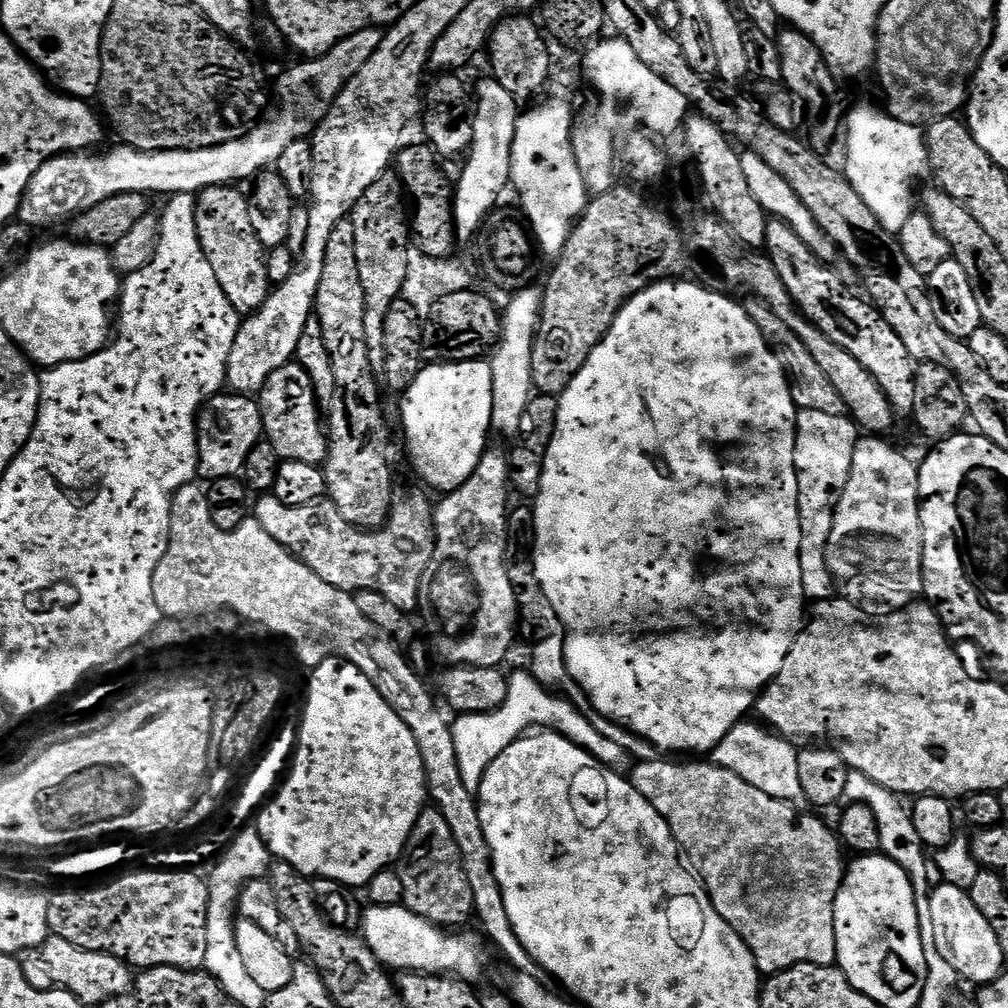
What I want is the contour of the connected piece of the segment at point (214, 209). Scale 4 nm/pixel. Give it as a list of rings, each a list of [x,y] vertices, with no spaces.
[[[219,184],[203,188],[196,196],[196,225],[206,262],[222,286],[222,294],[230,298],[230,306],[241,314],[251,314],[266,302],[270,285],[266,274],[266,249],[258,242],[254,226],[250,222],[249,197],[236,186]]]

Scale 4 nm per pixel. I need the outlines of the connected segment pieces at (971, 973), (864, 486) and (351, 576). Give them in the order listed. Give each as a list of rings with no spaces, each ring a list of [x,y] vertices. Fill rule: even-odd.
[[[937,883],[932,889],[930,906],[926,913],[926,924],[932,927],[931,940],[938,946],[938,954],[954,966],[961,981],[969,980],[975,986],[983,986],[998,978],[1006,966],[1006,953],[994,934],[994,926],[974,906],[971,895],[965,889],[953,884]]]
[[[868,434],[856,441],[854,462],[850,462],[850,482],[846,482],[846,490],[842,490],[842,498],[838,502],[834,514],[834,530],[830,530],[830,542],[826,542],[826,562],[832,579],[836,581],[837,585],[844,586],[844,584],[848,584],[852,580],[853,590],[861,592],[864,596],[884,596],[889,592],[892,596],[916,598],[924,590],[924,567],[922,566],[924,543],[922,542],[922,522],[920,521],[920,470],[917,461],[912,461],[906,453],[899,452],[894,445],[887,444],[884,440],[887,439],[876,434]]]
[[[397,487],[392,493],[388,520],[384,527],[375,530],[356,528],[346,522],[336,503],[327,498],[306,506],[286,506],[276,496],[264,494],[257,504],[255,501],[254,519],[274,542],[310,566],[322,582],[330,582],[330,586],[353,594],[374,590],[390,598],[398,610],[411,613],[420,603],[420,583],[436,549],[434,504],[428,501],[429,493],[420,488]]]

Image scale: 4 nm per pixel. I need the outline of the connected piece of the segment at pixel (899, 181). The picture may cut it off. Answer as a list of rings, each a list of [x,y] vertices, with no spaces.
[[[860,104],[856,109],[849,111],[846,116],[846,136],[848,132],[848,153],[844,156],[844,164],[842,163],[842,171],[847,176],[850,186],[854,186],[854,190],[858,190],[858,195],[862,197],[862,202],[866,202],[866,206],[870,206],[870,210],[874,210],[874,218],[878,218],[878,222],[882,222],[882,226],[887,232],[898,234],[902,230],[902,226],[906,226],[906,218],[910,218],[914,209],[917,207],[918,200],[912,197],[912,187],[923,178],[929,175],[930,163],[928,161],[928,141],[925,133],[921,131],[915,124],[907,124],[901,120],[895,120],[890,113],[883,107],[875,108],[872,104]]]

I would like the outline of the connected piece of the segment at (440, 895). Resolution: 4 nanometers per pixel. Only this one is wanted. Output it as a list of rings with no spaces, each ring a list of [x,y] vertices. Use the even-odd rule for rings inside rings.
[[[435,806],[425,807],[422,814],[418,814],[418,822],[414,822],[414,830],[404,847],[404,853],[398,861],[398,871],[402,878],[404,891],[403,907],[426,918],[432,924],[439,924],[445,930],[456,930],[469,919],[473,919],[474,894],[470,894],[470,882],[466,879],[466,869],[462,866],[462,850],[458,850],[458,842],[454,842],[454,833],[450,830],[446,818]]]

